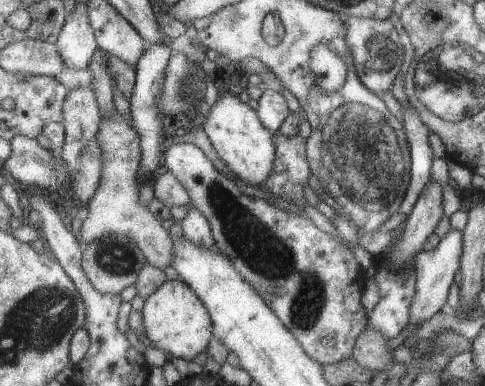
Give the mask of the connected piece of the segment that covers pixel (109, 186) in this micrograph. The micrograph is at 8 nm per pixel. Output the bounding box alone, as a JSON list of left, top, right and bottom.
[77,109,173,269]

